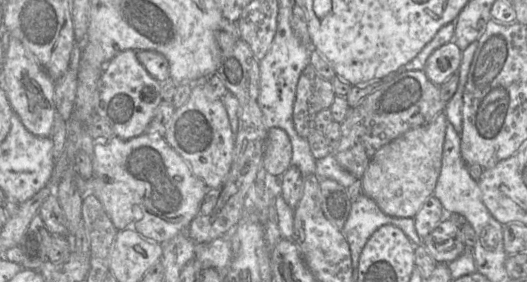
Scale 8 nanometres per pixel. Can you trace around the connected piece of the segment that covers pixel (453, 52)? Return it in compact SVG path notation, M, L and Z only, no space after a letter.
M454 42L442 45L427 59L424 73L435 85L443 84L451 75L457 73L461 63L461 53Z

